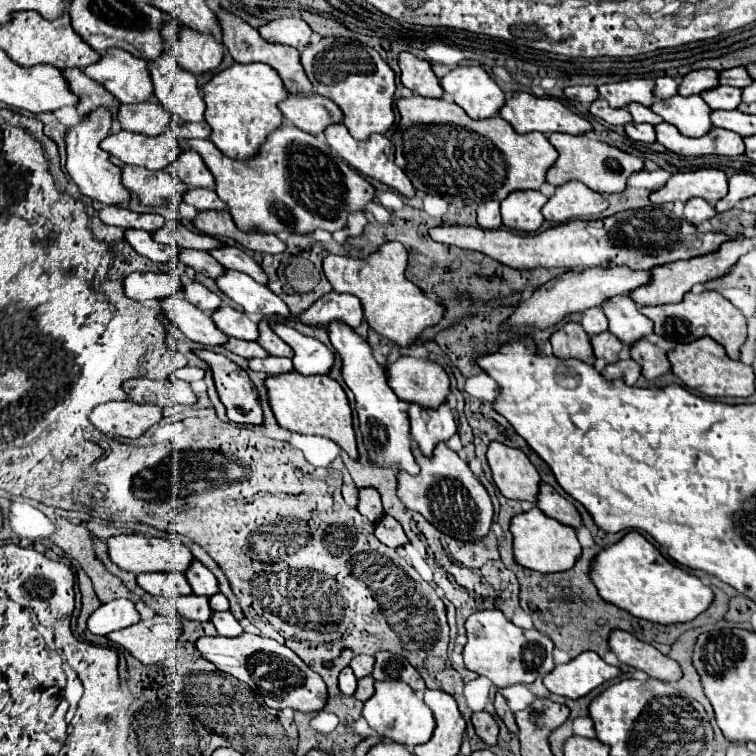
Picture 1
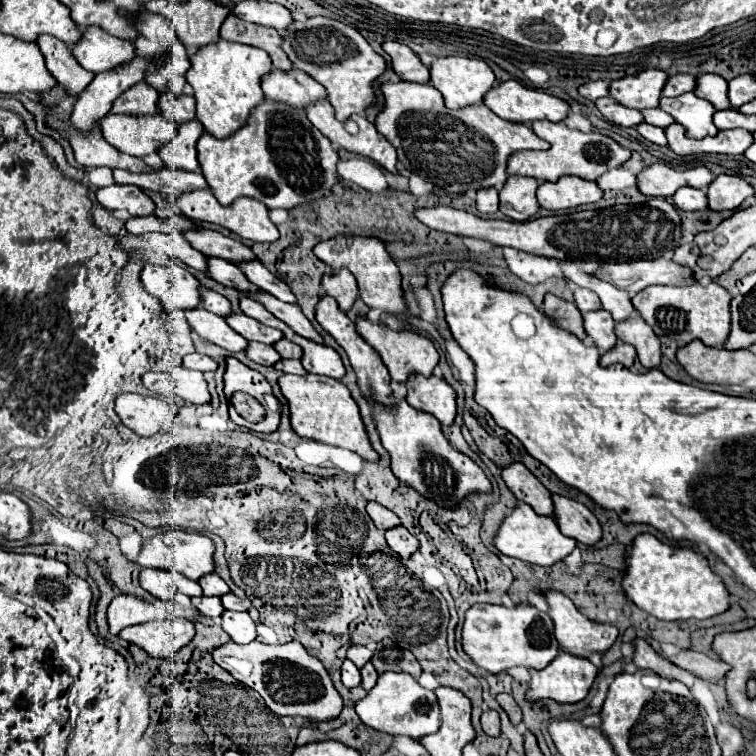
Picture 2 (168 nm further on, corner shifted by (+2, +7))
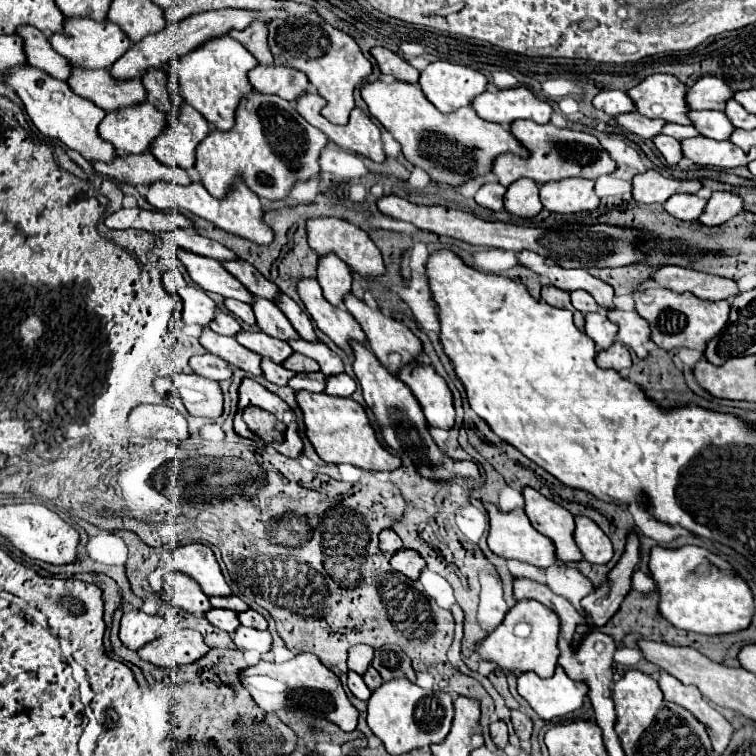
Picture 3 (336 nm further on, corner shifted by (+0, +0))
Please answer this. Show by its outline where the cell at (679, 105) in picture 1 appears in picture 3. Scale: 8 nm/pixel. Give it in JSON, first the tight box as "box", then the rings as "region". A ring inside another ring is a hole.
{"box":[691,111,735,141],"region":[[[693,111],[691,117],[695,117],[695,129],[715,141],[727,141],[735,131],[729,117],[719,111]]]}

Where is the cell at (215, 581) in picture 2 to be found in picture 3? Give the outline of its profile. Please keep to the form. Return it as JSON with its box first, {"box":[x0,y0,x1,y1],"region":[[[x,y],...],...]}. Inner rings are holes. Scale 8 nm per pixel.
{"box":[211,595,249,613],"region":[[[231,595],[231,597],[213,597],[211,599],[211,605],[213,607],[219,607],[219,609],[233,609],[237,613],[249,609],[249,605],[245,601],[241,601],[239,597],[235,597],[235,595]]]}

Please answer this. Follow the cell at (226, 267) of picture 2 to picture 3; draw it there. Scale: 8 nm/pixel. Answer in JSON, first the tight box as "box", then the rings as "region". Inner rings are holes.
{"box":[253,297,299,341],"region":[[[255,297],[253,311],[255,311],[257,327],[263,333],[267,333],[269,337],[275,337],[275,339],[281,339],[281,341],[299,339],[293,325],[287,321],[287,317],[283,317],[283,311],[275,303],[263,301],[261,297]]]}

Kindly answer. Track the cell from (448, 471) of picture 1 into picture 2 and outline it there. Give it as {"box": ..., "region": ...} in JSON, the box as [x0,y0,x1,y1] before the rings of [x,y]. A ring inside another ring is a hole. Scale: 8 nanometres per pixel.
{"box":[375,400,491,508],"region":[[[403,400],[395,408],[387,410],[375,404],[375,420],[381,442],[391,456],[391,470],[403,484],[415,488],[421,496],[435,500],[441,508],[457,508],[467,496],[475,492],[491,492],[491,482],[485,472],[463,452],[455,450],[441,432],[441,424],[429,416],[411,410]]]}

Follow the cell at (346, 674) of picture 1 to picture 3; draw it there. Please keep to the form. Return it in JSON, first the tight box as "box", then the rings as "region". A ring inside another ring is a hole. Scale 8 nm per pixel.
{"box":[347,671,371,701],"region":[[[353,671],[347,673],[347,687],[349,687],[349,691],[351,691],[357,699],[361,699],[361,701],[367,701],[369,695],[371,695],[371,691],[367,689],[363,677],[357,675],[357,673],[353,673]]]}

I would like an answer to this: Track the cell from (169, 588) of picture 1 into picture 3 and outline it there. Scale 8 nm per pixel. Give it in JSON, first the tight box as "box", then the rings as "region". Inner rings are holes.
{"box":[165,571,211,615],"region":[[[175,571],[165,585],[169,603],[193,613],[193,615],[205,615],[211,609],[209,597],[203,593],[203,589],[185,573]]]}

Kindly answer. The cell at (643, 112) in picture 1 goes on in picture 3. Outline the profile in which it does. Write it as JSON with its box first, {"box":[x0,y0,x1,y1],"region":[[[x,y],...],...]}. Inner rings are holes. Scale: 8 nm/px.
{"box":[663,123,699,139],"region":[[[669,123],[663,127],[663,133],[665,135],[671,135],[675,139],[687,139],[687,137],[699,137],[699,131],[691,125],[675,125],[675,123]]]}

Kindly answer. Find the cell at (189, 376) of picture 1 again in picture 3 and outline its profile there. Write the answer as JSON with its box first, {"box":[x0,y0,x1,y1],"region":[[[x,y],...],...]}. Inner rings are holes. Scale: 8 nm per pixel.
{"box":[189,353,233,381],"region":[[[211,353],[191,357],[189,365],[193,367],[193,371],[197,375],[207,377],[207,379],[215,379],[215,381],[223,381],[223,379],[229,379],[233,375],[233,369],[223,359],[213,357]]]}

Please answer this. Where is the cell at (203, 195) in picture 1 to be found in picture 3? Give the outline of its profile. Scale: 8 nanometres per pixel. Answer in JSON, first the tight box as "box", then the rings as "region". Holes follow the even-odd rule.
{"box":[91,151,191,187],"region":[[[143,151],[139,155],[117,155],[113,161],[103,163],[103,161],[91,161],[95,171],[111,177],[125,181],[129,185],[141,187],[149,185],[151,181],[175,181],[179,185],[191,183],[187,171],[183,169],[171,169],[169,165],[163,165],[153,157],[151,151]]]}

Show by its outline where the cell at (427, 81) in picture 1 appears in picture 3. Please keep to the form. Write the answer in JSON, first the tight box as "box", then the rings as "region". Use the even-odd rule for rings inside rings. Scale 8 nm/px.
{"box":[369,47,419,83],"region":[[[373,47],[369,53],[375,57],[383,75],[391,75],[391,77],[407,81],[407,83],[419,81],[419,71],[415,67],[411,67],[403,57],[395,55],[393,51],[389,51],[385,47]]]}

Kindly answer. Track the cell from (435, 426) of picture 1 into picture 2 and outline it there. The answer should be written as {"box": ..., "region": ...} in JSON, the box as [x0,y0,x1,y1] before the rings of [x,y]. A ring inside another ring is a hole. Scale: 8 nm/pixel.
{"box":[407,378,457,426],"region":[[[409,378],[407,402],[415,410],[433,414],[441,426],[451,426],[457,414],[455,392],[443,378]]]}

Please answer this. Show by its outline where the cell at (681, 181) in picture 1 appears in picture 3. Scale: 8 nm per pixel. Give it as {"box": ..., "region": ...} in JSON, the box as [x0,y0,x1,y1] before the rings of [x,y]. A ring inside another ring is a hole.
{"box":[633,171,699,203],"region":[[[645,171],[633,177],[633,199],[639,203],[663,203],[675,193],[697,193],[699,181],[667,179],[657,171]]]}

